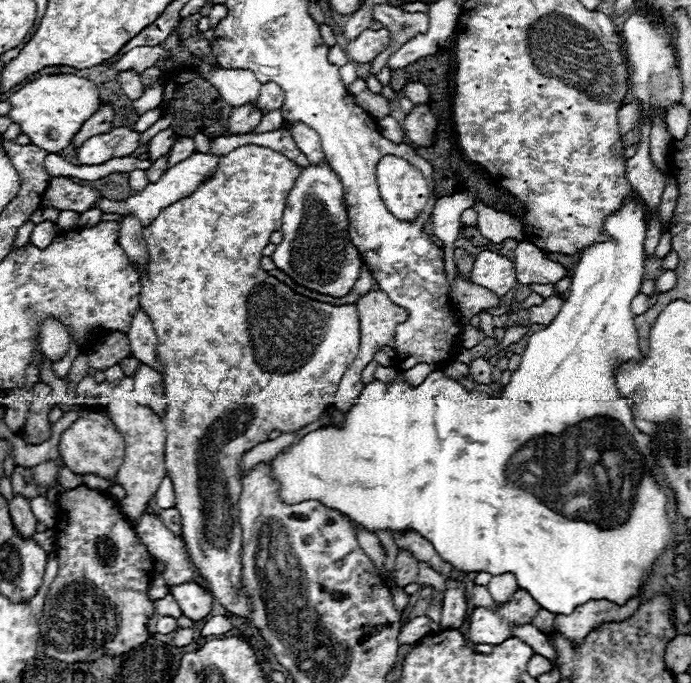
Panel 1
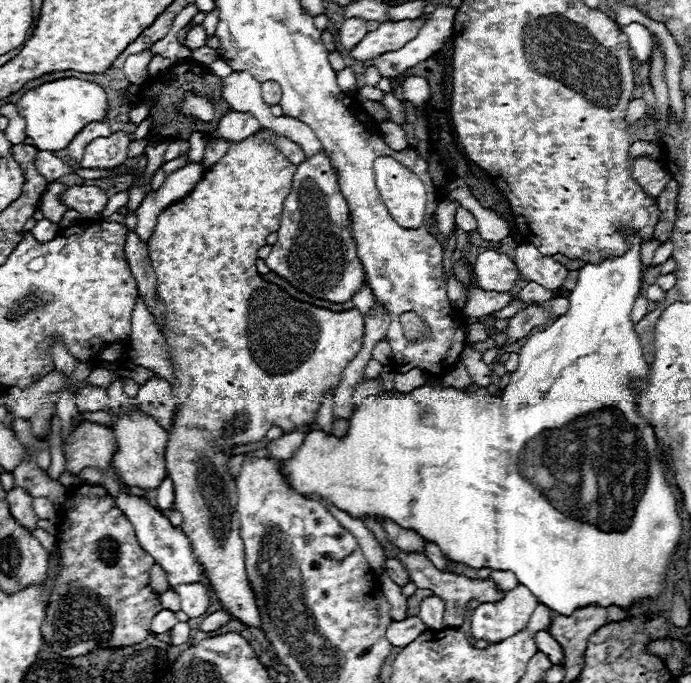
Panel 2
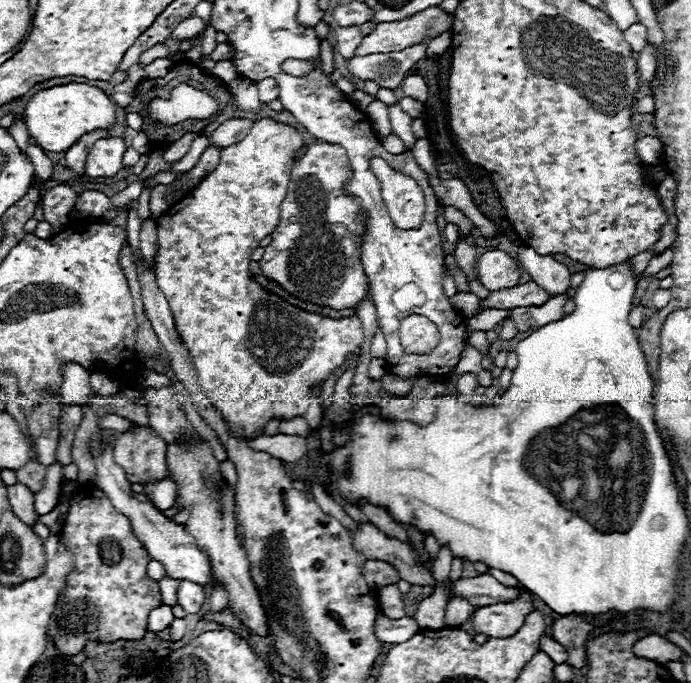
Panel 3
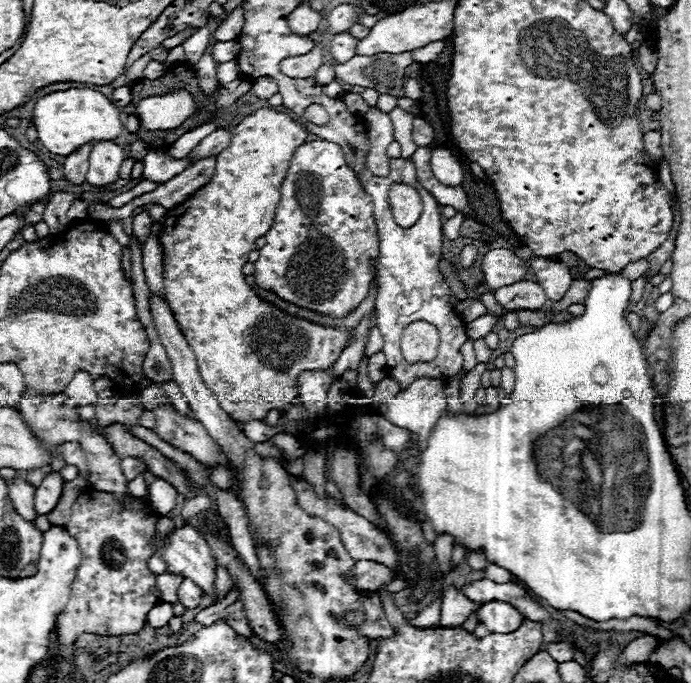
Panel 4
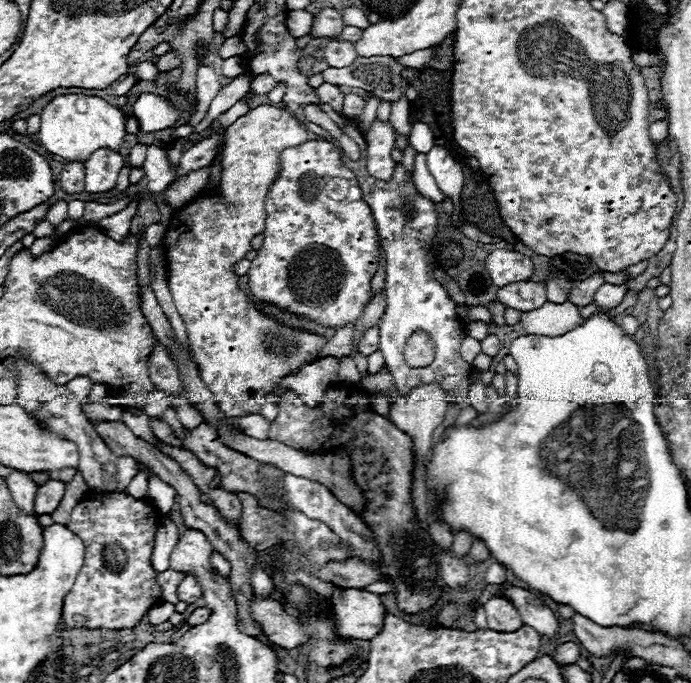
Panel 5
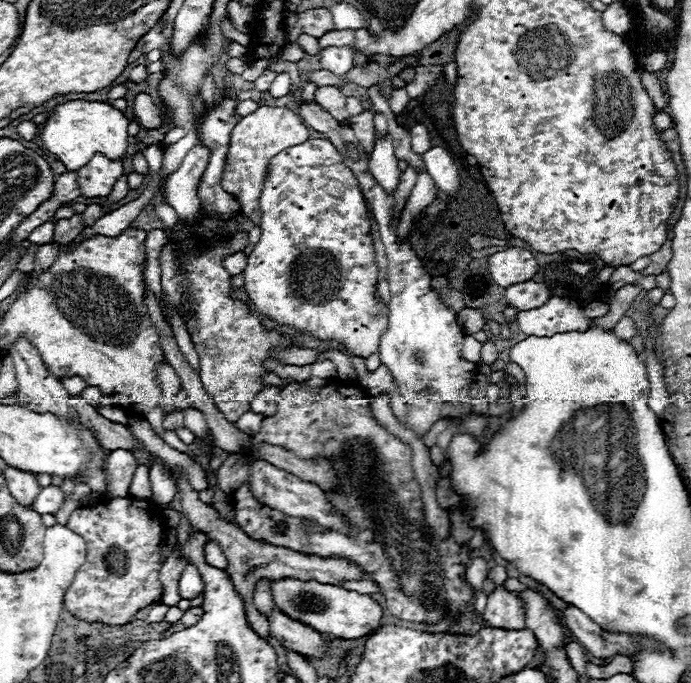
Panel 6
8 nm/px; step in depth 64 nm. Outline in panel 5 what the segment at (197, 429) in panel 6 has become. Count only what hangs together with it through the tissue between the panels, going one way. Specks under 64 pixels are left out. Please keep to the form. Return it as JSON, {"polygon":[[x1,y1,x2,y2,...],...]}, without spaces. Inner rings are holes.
{"polygon":[[188,402,178,404,176,410,178,410,178,420,180,420,186,428,196,428,196,426,200,426,200,424,204,422,204,416,202,416,198,410,194,410]]}

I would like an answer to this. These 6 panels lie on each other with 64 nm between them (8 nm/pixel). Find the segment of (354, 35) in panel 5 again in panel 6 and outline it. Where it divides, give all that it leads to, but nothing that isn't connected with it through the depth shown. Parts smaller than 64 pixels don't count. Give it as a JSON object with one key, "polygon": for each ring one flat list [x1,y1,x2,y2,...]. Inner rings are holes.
{"polygon":[[340,30,340,32,326,32,318,38,322,48,328,46,354,46,354,30]]}

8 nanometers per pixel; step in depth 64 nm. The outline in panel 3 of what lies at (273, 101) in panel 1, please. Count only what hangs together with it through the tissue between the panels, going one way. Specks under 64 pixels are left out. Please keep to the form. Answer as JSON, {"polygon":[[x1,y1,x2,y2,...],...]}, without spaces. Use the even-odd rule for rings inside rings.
{"polygon":[[264,78,264,80,256,82,256,86,258,86,258,96,260,96,262,102,270,102,270,100,278,98,278,84,276,84,276,80]]}

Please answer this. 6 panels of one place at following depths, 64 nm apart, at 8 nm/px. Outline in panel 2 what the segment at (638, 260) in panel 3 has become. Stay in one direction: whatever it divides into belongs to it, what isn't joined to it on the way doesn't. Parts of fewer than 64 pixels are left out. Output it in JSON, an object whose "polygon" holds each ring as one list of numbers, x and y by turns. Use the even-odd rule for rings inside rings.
{"polygon":[[652,238,650,242,646,242,646,244,640,248,640,262,642,262,642,266,650,266,652,256,654,256,654,252,656,252,658,246,660,246,660,244,656,242,656,238]]}

